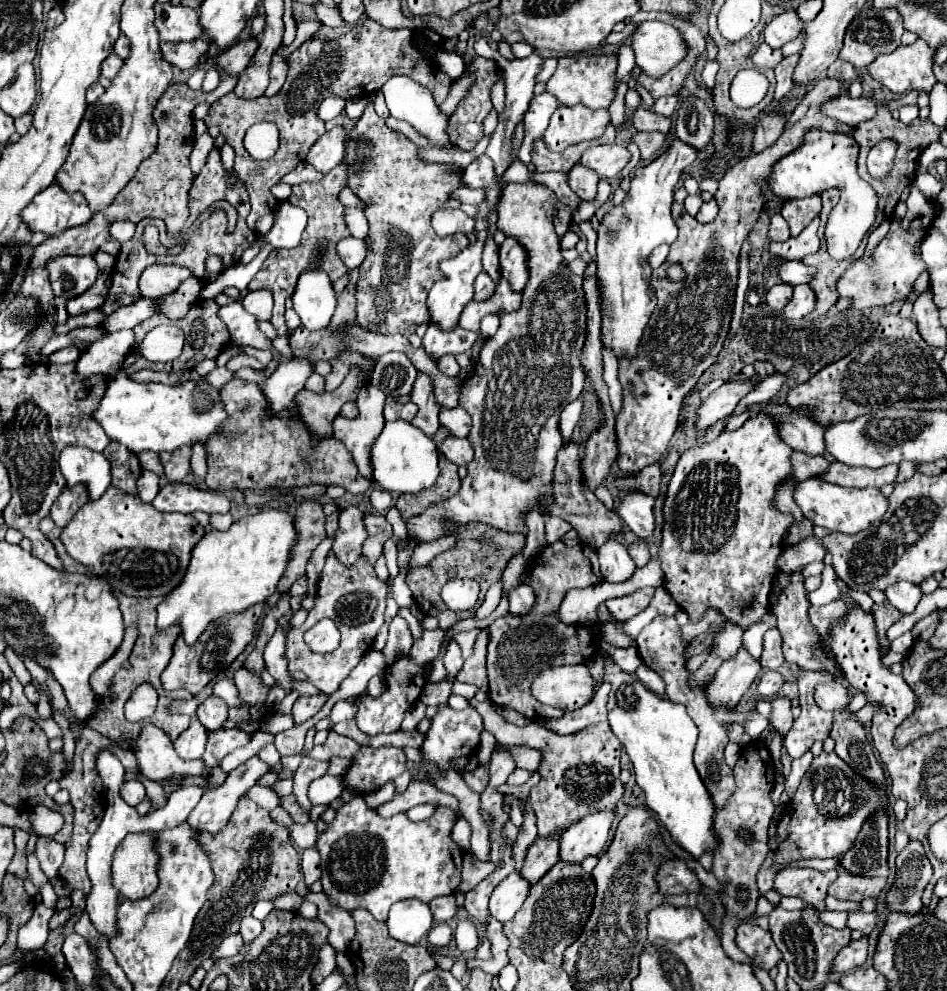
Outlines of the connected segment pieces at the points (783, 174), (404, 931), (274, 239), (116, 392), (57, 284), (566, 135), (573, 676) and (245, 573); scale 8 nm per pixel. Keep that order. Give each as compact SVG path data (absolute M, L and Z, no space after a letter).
M808 129L804 133L804 141L798 149L784 155L780 163L774 165L768 177L768 189L782 197L782 199L804 199L810 195L820 195L830 187L840 189L840 203L832 209L828 225L826 225L826 239L828 239L828 253L836 259L848 259L858 249L862 237L874 223L874 215L878 209L878 199L874 189L867 182L862 181L856 173L856 159L859 146L852 135L822 131L822 129Z
M404 899L390 907L388 917L390 937L404 943L418 943L432 929L432 911L420 899Z
M280 205L276 207L272 229L262 237L276 249L291 249L300 243L306 225L307 214L300 207Z
M124 367L118 377L112 377L106 385L106 393L100 407L92 415L108 439L126 445L132 453L144 449L150 451L174 451L182 445L194 445L198 439L206 443L208 435L228 417L220 399L218 389L208 383L184 383L184 385L162 385L162 383L140 383L134 381Z
M60 255L46 263L52 279L54 297L58 303L66 303L76 295L82 295L94 285L100 269L90 255Z
M584 105L558 107L550 119L550 125L542 141L550 151L560 153L566 147L576 145L580 141L598 139L608 123L610 123L610 113L606 109L592 111Z
M584 665L552 667L536 675L532 681L532 695L544 705L574 711L590 701L592 687L594 681Z
M260 511L256 515L242 517L240 521L232 523L228 531L216 531L216 529L208 531L192 549L192 559L180 585L176 585L156 607L158 609L156 629L166 631L168 627L178 625L186 645L194 645L210 623L218 621L224 615L244 613L248 607L256 603L264 603L270 595L276 593L276 585L286 569L290 547L296 543L296 539L298 535L294 529L294 519L284 511Z

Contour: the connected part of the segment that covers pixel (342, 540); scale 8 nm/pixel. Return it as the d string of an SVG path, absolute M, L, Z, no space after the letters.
M348 505L340 509L338 531L332 543L332 551L338 561L346 567L352 567L362 557L362 545L368 537L364 527L364 513L356 505Z

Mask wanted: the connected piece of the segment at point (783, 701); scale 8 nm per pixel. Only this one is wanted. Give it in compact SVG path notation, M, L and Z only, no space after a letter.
M774 697L772 701L772 715L770 715L770 725L778 733L786 733L792 727L792 711L790 711L790 697Z

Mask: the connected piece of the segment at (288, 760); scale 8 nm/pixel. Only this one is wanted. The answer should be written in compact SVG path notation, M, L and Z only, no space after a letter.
M298 753L298 755L294 755L294 757L282 757L282 771L278 773L278 780L292 778L294 771L296 771L298 765L300 765L300 759L302 759L302 757L304 757L302 753Z

